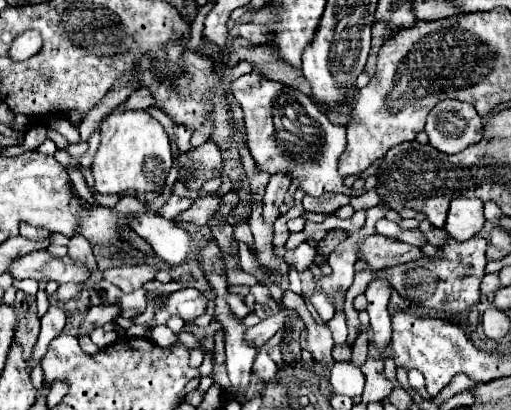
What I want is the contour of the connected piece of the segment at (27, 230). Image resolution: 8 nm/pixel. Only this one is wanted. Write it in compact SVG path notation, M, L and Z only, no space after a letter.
M22 223L20 235L26 237L26 239L30 239L30 241L42 241L42 239L48 239L50 231L42 231L42 229L36 229L36 227L30 227L30 225Z

